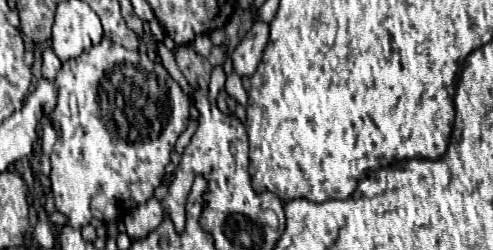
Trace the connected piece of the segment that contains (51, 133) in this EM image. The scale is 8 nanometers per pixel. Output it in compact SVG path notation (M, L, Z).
M51 122L43 126L43 136L41 136L41 140L43 140L43 152L49 156L53 144L57 142L57 130L55 130L55 126L53 126Z

